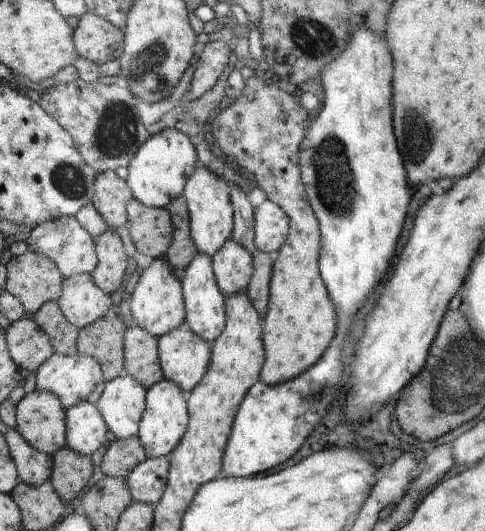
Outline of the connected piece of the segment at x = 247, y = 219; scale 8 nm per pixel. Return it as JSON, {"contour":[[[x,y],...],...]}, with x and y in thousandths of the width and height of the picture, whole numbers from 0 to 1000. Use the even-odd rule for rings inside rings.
{"contour":[[[474,350],[476,388],[482,395],[482,427],[474,444],[493,463],[501,463],[518,482],[530,471],[524,444],[522,386],[497,354]]]}

